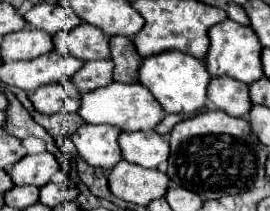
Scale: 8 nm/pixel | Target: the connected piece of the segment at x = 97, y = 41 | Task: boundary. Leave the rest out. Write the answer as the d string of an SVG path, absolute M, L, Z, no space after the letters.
M80 24L74 30L68 30L62 38L62 32L54 36L56 50L60 50L66 56L80 58L84 62L98 60L98 58L110 58L110 42L108 36L92 26L92 24Z

